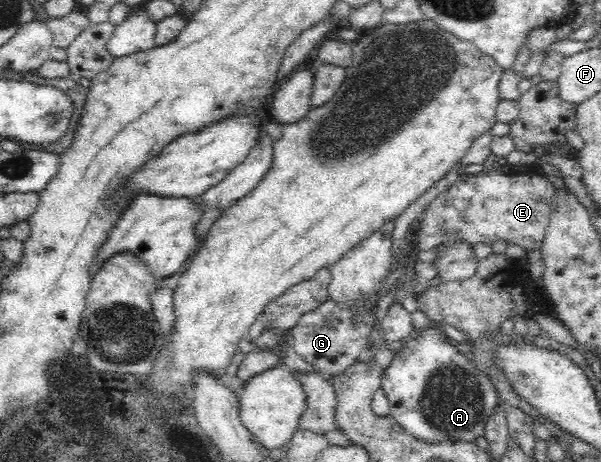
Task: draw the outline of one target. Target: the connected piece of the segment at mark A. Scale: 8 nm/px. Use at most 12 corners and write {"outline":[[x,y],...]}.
{"outline":[[439,327],[386,365],[390,418],[428,443],[485,435],[494,384]]}

